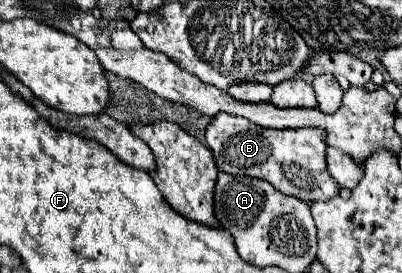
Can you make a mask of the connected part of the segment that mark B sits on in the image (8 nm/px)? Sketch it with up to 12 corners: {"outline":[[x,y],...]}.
{"outline":[[218,114],[206,146],[218,170],[304,202],[340,187],[326,132],[274,130]]}

